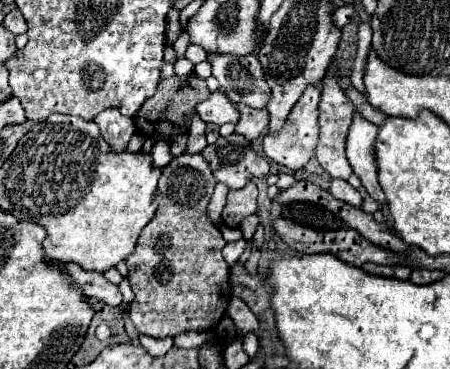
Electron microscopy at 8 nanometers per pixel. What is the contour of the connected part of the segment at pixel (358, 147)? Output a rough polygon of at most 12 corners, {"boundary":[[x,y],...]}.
{"boundary":[[354,112],[346,156],[368,194],[392,224],[376,172],[378,130]]}

